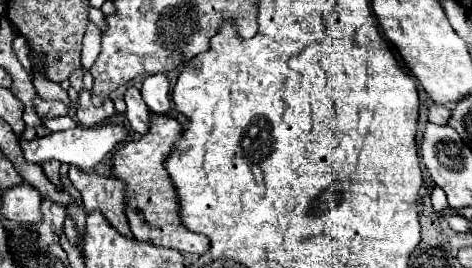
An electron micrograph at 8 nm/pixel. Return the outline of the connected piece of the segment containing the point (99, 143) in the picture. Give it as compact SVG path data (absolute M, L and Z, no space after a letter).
M105 123L105 125L97 125L97 127L77 125L75 129L51 133L47 137L39 137L39 139L33 139L33 141L21 139L21 149L23 149L23 157L29 163L45 163L45 161L57 159L61 163L69 163L69 165L75 165L75 167L81 167L81 169L91 169L107 153L111 153L119 143L127 141L127 137L129 137L129 131L123 125L113 125L113 123Z

